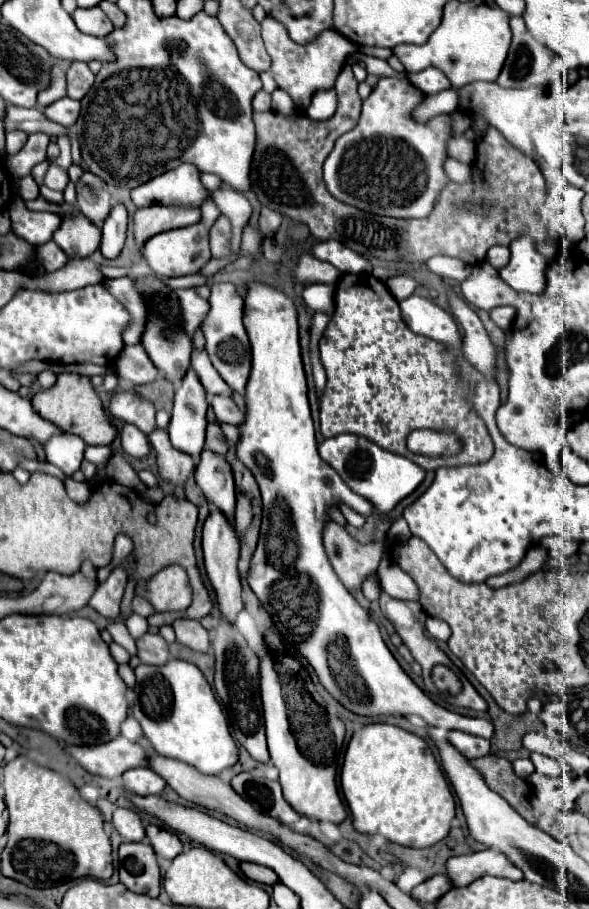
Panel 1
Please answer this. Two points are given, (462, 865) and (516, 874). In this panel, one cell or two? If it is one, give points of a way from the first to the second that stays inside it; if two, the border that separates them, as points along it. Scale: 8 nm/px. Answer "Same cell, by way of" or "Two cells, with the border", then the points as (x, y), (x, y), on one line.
Same cell, by way of (490, 863)

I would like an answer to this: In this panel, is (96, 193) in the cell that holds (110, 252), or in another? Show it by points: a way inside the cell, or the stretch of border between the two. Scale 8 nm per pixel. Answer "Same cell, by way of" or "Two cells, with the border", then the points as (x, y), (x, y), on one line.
Two cells, with the border (101, 229), (102, 225), (105, 223), (106, 217), (109, 217), (109, 214), (113, 209), (114, 202)

